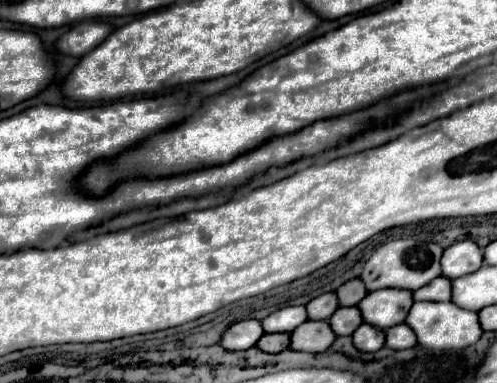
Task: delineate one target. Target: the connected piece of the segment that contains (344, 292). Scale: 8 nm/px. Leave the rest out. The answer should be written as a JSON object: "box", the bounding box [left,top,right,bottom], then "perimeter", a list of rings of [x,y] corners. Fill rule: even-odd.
{"box":[337,279,367,305],"perimeter":[[[351,279],[347,281],[345,285],[341,285],[337,289],[337,295],[339,295],[339,301],[341,305],[357,305],[365,295],[367,295],[367,287],[361,283],[361,279]]]}

